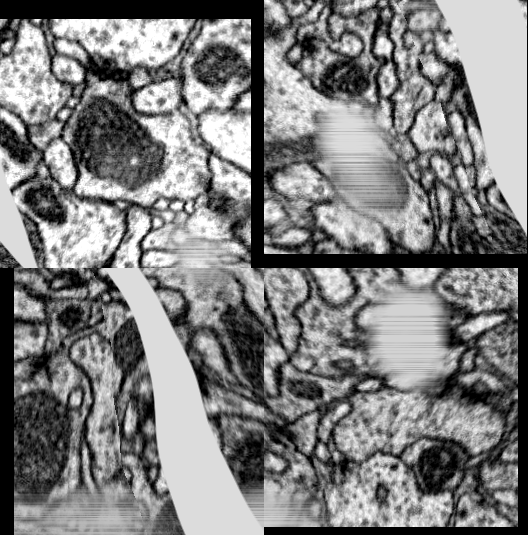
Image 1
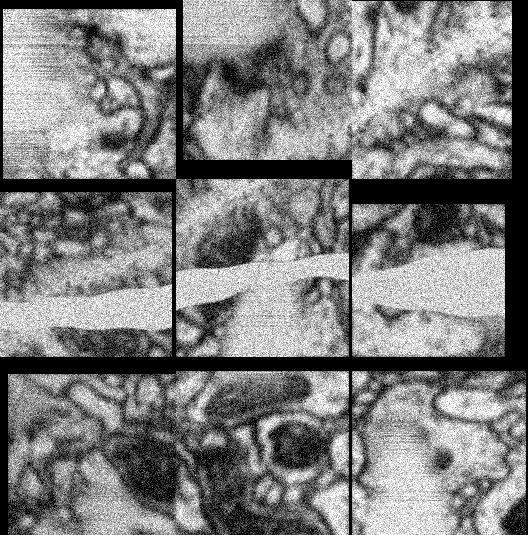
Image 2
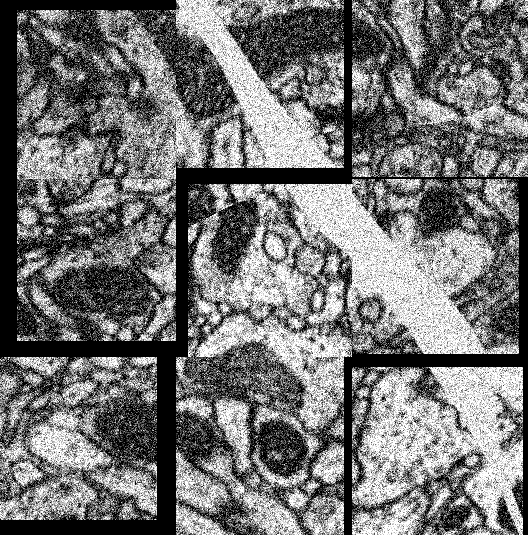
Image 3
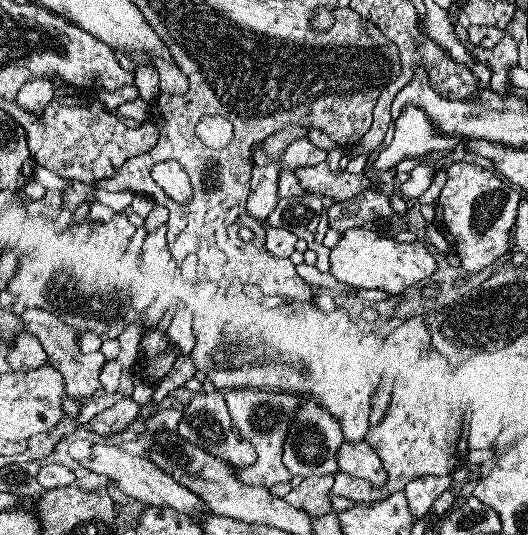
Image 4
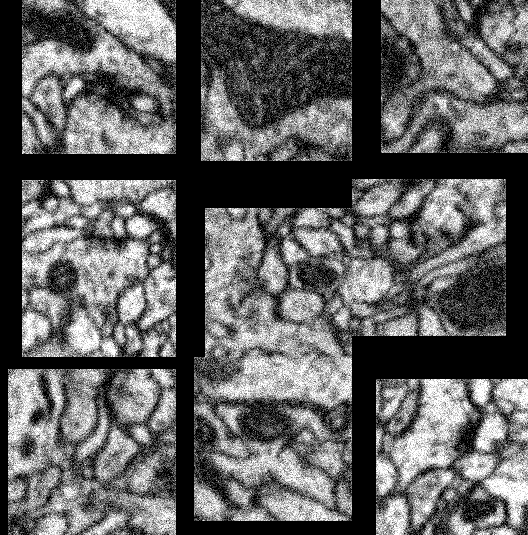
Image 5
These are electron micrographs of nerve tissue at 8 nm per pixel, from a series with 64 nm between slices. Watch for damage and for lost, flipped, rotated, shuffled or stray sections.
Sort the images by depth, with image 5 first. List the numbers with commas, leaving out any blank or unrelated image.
5, 4, 3, 2, 1

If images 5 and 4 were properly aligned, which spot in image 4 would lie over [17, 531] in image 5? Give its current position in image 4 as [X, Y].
[28, 478]

